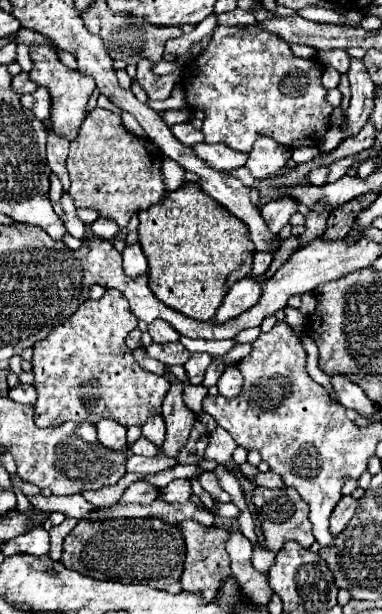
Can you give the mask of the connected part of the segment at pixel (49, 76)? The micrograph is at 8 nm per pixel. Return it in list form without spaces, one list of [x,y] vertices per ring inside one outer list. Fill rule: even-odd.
[[[44,44],[44,46],[30,46],[30,60],[34,64],[34,68],[30,70],[30,80],[36,82],[38,86],[44,86],[50,90],[52,94],[52,130],[58,134],[58,136],[64,136],[64,138],[76,138],[78,136],[78,128],[80,124],[84,122],[86,118],[86,104],[88,104],[88,98],[90,94],[94,92],[96,84],[90,76],[84,76],[76,70],[70,70],[66,68],[58,54],[56,54],[56,48],[50,46],[50,44]]]

